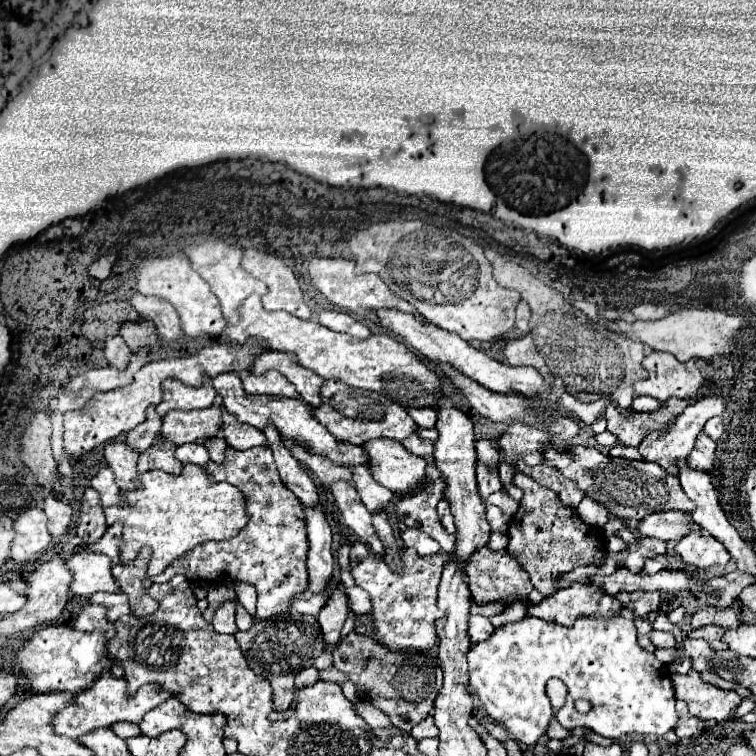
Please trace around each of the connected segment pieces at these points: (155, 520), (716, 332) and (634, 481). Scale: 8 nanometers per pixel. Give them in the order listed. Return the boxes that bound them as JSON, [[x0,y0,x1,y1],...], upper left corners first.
[[105,464,249,576],[617,308,735,362],[541,444,695,522]]

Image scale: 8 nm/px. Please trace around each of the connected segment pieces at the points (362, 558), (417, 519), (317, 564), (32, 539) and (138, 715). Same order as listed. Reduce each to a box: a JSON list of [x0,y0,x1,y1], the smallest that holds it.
[[351,542,453,652],[395,480,455,552],[307,508,333,592],[11,508,51,564],[55,672,171,738]]

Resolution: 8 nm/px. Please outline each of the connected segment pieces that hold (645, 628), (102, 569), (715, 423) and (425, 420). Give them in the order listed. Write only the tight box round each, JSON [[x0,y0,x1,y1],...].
[[634,618,656,653],[69,552,119,598],[703,416,723,440],[407,408,437,428]]

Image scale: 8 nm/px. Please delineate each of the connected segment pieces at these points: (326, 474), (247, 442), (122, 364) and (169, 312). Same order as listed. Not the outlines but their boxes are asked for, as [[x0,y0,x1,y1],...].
[[291,444,353,486],[223,408,267,450],[105,336,131,370],[131,294,181,342]]

